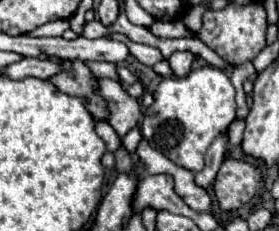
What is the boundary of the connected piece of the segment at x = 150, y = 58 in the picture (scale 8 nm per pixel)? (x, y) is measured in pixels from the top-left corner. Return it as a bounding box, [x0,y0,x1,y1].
[109,34,165,66]

